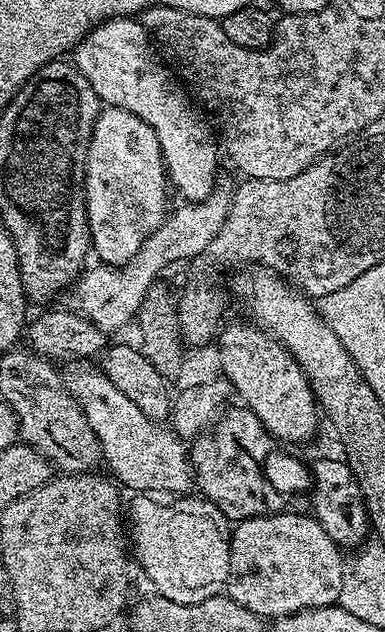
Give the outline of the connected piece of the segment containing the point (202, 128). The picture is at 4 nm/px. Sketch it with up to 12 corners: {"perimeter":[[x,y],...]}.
{"perimeter":[[140,21],[101,23],[71,62],[155,129],[182,200],[214,194],[214,132]]}

